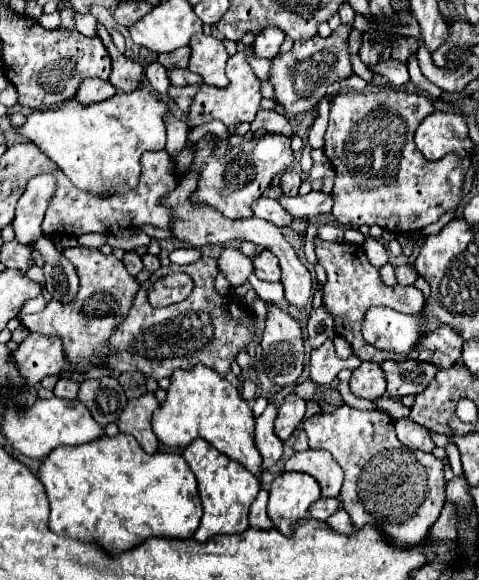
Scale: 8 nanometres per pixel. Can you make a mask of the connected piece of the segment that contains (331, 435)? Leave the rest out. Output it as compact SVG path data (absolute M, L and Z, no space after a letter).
M343 405L335 413L317 413L309 417L303 423L303 429L309 437L309 447L329 451L333 459L339 463L339 467L343 469L345 481L343 481L339 499L357 529L365 525L375 525L379 531L383 531L383 537L389 541L389 545L397 549L411 549L411 547L417 547L421 541L425 541L445 501L443 461L439 461L433 453L415 451L401 445L393 429L393 419L379 409L361 411L361 409Z

